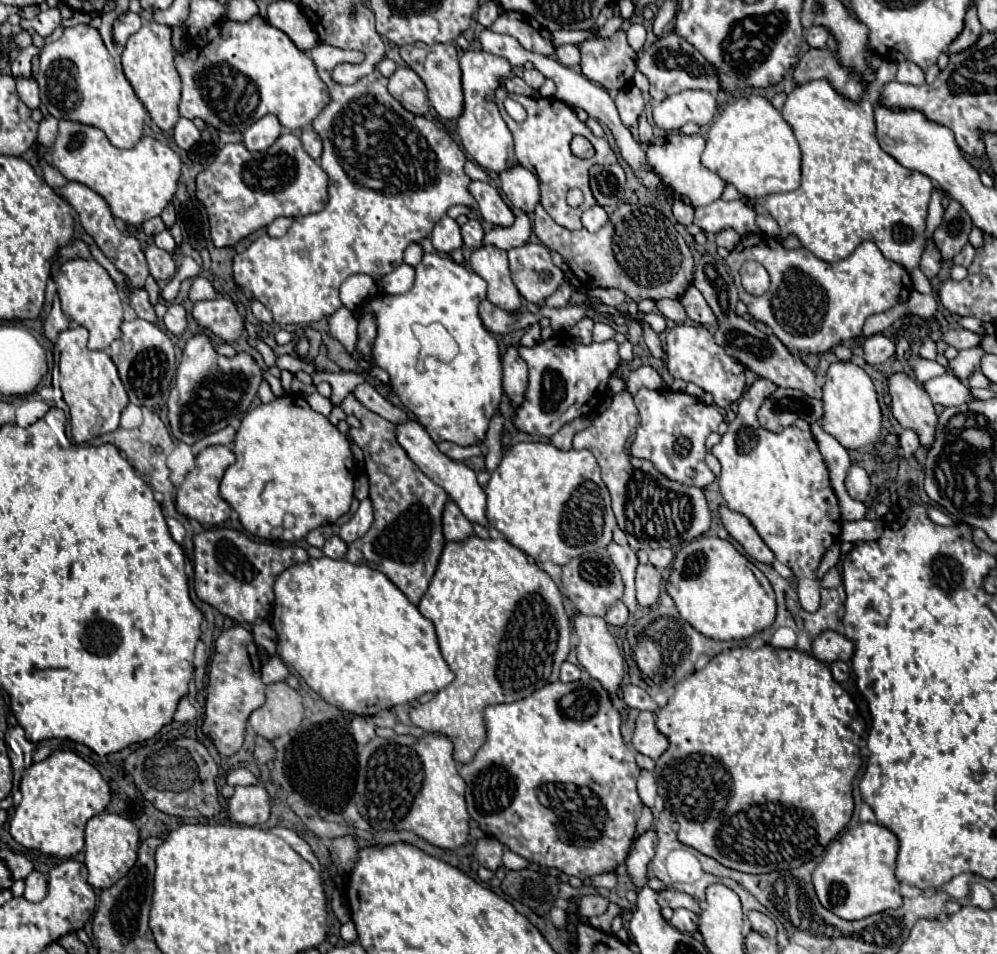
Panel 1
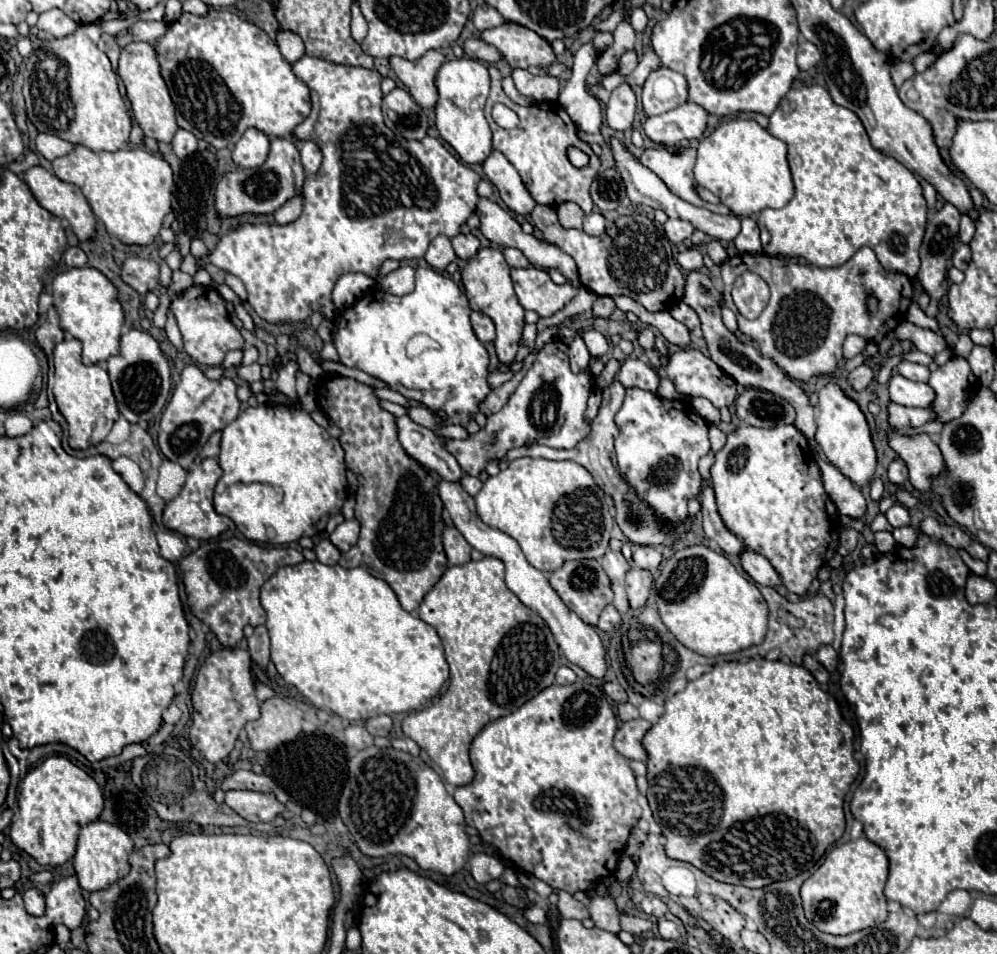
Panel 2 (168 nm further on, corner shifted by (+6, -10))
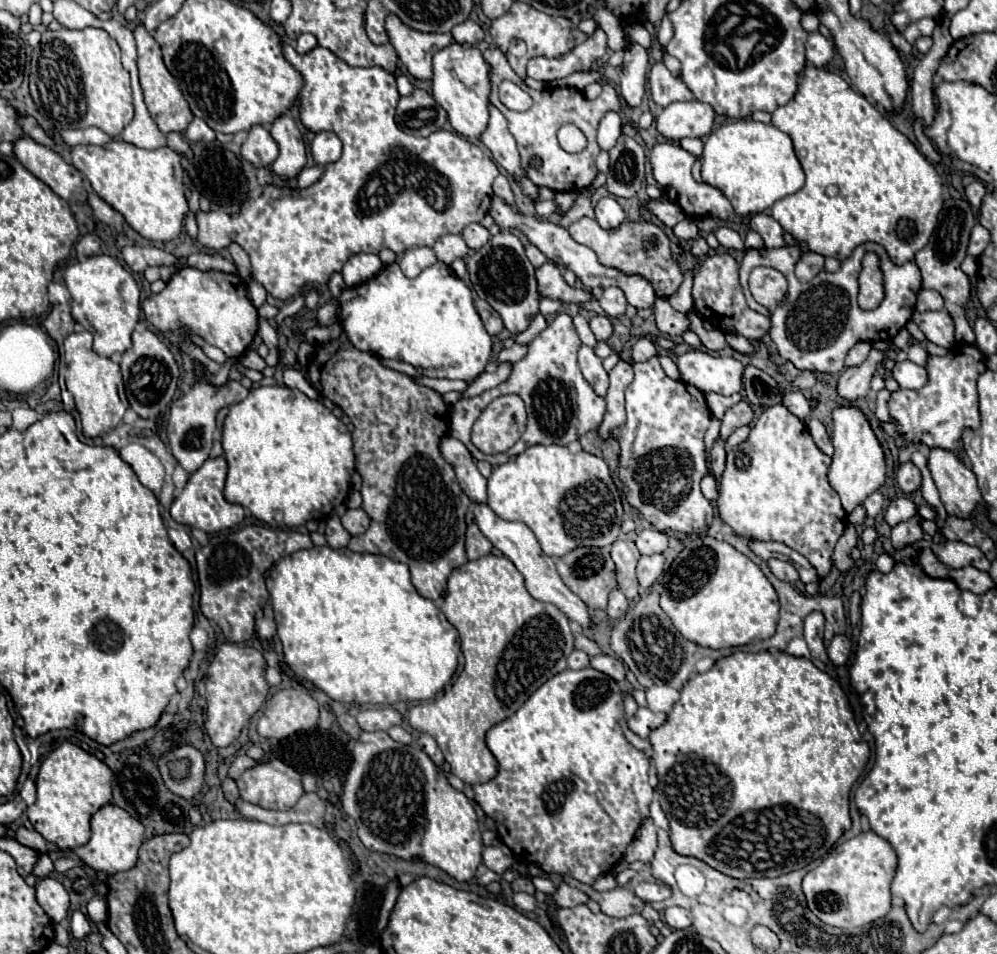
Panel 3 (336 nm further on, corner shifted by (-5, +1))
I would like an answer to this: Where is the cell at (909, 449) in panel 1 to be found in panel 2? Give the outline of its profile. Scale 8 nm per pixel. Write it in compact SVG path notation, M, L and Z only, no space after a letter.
M900 459L892 461L892 463L890 463L890 467L888 467L888 479L890 479L890 483L894 483L896 487L900 487L900 485L908 479L906 463L904 463L904 461L900 461Z

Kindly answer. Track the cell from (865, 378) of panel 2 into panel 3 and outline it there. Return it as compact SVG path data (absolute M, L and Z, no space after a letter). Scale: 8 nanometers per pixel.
M873 348L863 364L845 368L839 376L839 394L847 400L867 396L871 390L871 378L877 372L877 366L881 364L881 360L883 360L883 352Z

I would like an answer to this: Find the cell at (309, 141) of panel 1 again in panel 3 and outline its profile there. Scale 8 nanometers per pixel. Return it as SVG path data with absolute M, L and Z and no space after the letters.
M319 132L311 142L311 154L317 164L335 162L341 156L341 140L333 132Z

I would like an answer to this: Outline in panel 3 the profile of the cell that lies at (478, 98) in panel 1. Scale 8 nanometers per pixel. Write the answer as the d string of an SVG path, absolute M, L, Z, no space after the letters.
M451 44L439 50L433 58L433 98L445 108L451 126L465 138L481 138L489 124L489 94L491 94L491 66L475 48Z

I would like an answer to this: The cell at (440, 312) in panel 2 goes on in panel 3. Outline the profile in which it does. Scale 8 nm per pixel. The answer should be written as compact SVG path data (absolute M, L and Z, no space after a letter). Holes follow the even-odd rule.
M443 262L429 266L413 280L397 264L389 264L375 278L345 288L339 298L339 320L357 350L379 358L417 362L415 368L431 378L465 380L471 384L485 372L493 350L493 340L473 306L469 286ZM423 346L431 346L431 352L441 352L433 354L427 366L419 364Z

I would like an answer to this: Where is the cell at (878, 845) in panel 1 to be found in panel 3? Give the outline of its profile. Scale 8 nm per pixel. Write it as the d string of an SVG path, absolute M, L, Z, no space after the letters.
M875 832L841 842L817 868L805 874L803 892L809 910L825 924L857 928L883 918L891 910L891 880L897 870L897 854L891 844Z

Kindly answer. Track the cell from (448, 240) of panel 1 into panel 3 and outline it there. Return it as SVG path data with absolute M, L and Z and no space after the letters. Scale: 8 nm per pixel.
M445 234L433 246L437 258L445 264L451 264L455 258L465 258L469 254L469 246L459 234Z

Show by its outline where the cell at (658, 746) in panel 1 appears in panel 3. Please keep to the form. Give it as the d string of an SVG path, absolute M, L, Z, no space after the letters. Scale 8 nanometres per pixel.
M639 708L629 720L627 720L627 726L629 730L633 730L637 736L641 738L647 738L651 730L655 730L657 726L661 726L665 722L667 714L663 712L651 712L649 708Z

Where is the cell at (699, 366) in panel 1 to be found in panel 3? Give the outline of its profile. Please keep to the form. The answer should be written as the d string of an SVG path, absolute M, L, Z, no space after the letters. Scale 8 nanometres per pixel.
M689 350L677 358L677 366L683 376L683 382L699 388L703 394L717 392L721 396L731 396L743 388L743 364L735 358L717 356L717 354L701 352L701 350Z

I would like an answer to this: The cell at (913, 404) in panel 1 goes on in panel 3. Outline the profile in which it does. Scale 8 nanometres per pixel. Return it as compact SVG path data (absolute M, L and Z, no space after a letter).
M931 448L927 468L933 476L947 514L969 518L981 500L973 470L967 468L955 452L943 448Z

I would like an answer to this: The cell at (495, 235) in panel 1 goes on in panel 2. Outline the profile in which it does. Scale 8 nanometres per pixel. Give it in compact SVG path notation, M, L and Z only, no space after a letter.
M504 249L504 257L510 267L522 267L522 269L530 267L530 261L518 249Z

